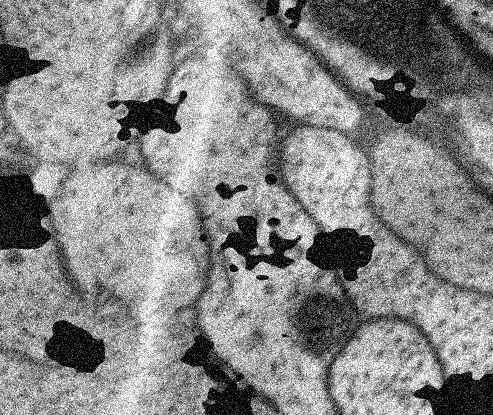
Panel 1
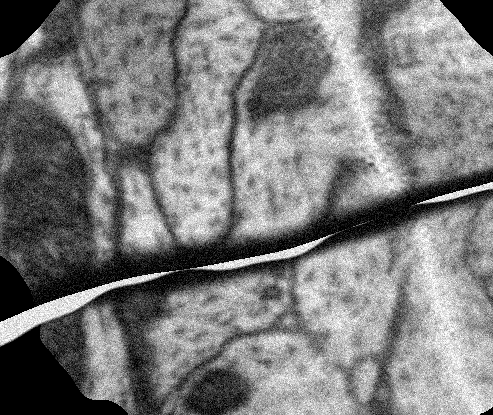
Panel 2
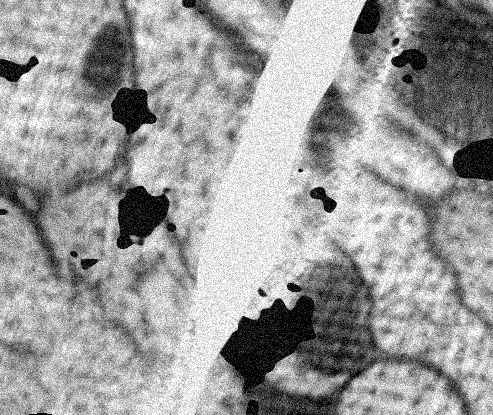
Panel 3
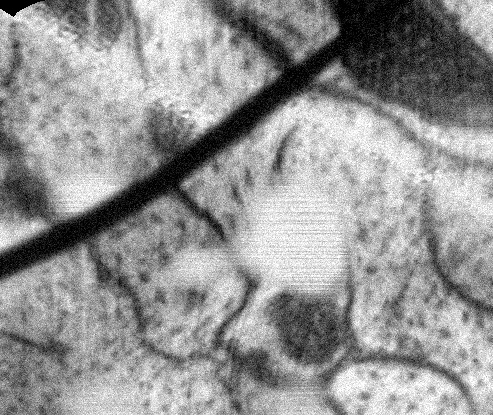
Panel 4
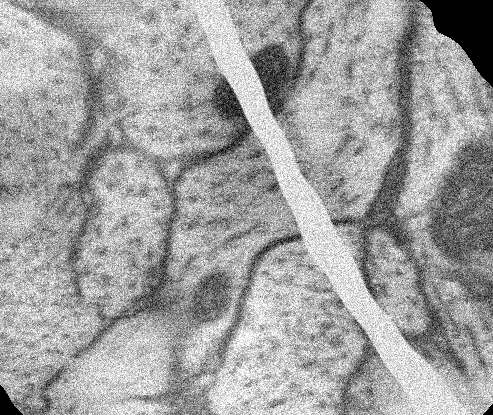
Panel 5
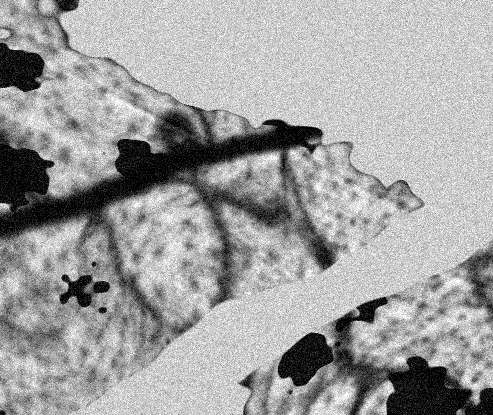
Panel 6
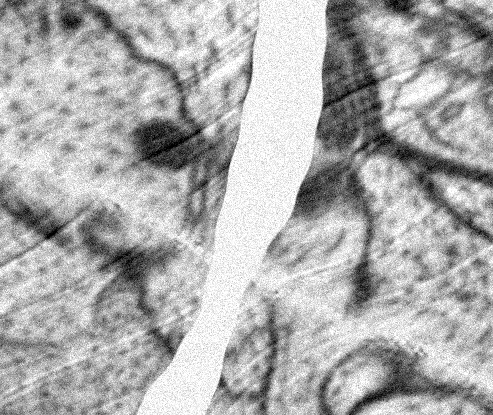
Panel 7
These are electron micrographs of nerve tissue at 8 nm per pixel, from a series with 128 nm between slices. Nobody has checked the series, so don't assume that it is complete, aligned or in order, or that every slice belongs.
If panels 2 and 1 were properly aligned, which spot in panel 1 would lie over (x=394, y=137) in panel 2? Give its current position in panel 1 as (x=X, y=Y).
(x=196, y=324)

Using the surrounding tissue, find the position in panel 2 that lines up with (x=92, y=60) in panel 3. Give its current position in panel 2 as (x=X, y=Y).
(x=240, y=387)

